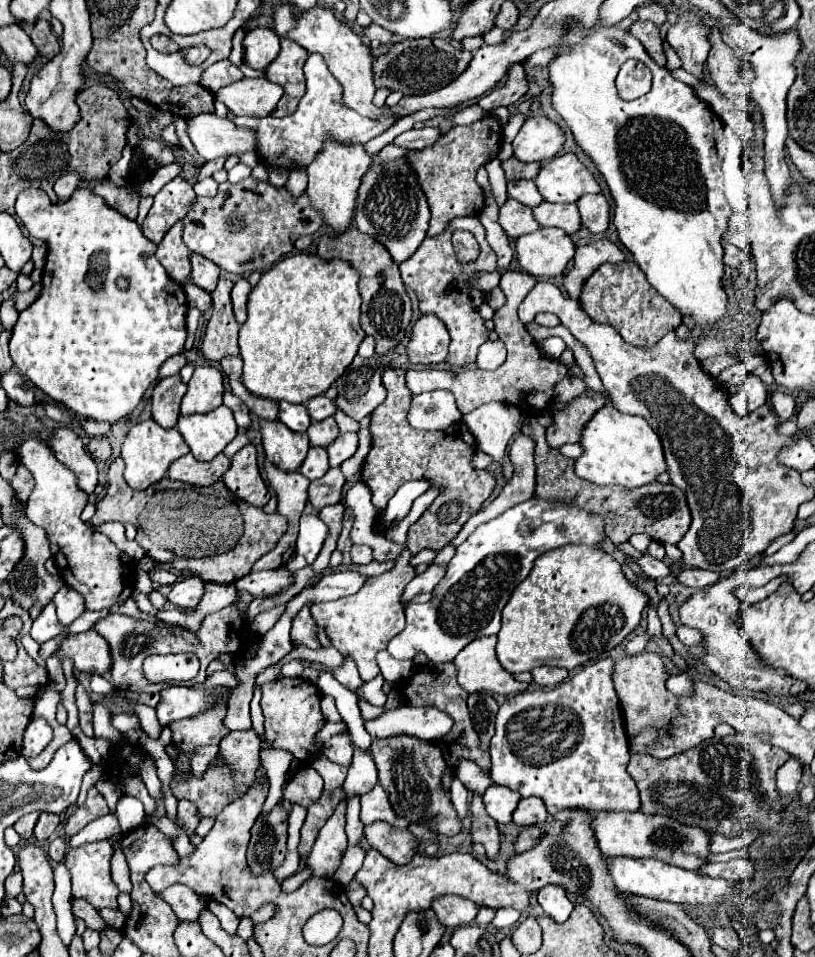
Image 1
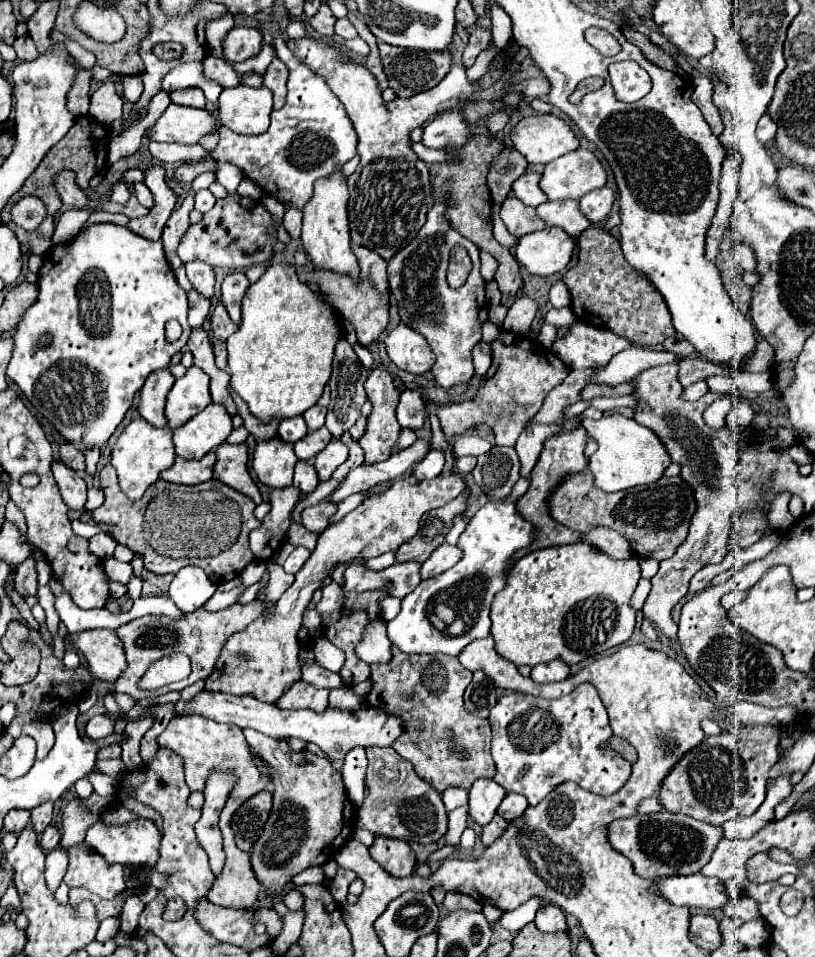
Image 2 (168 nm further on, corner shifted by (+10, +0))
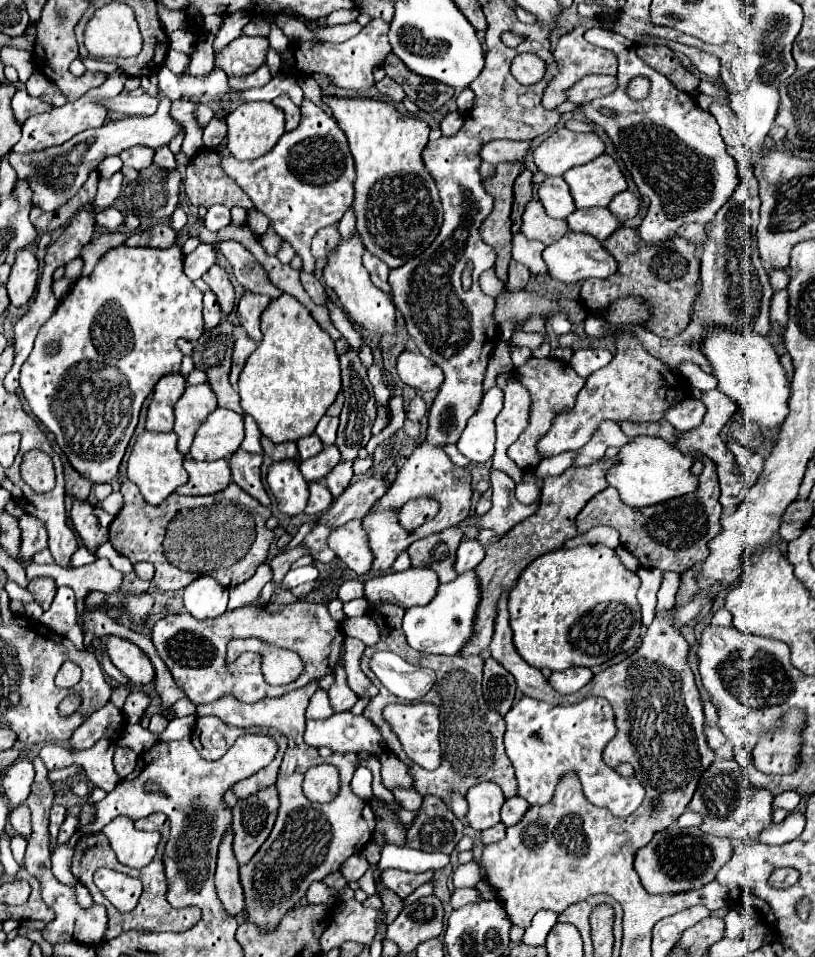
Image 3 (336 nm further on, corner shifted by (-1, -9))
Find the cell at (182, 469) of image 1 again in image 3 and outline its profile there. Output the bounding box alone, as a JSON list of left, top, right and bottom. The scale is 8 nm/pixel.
[176,458,230,496]

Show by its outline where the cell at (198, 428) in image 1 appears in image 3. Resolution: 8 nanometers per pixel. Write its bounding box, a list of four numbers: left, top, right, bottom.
[190,408,244,462]

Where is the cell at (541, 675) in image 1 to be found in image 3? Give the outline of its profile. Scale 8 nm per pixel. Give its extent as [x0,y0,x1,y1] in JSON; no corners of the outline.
[548,668,592,694]

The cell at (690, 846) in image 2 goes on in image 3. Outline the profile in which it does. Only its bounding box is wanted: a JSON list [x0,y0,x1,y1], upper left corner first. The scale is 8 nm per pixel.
[634,824,734,894]

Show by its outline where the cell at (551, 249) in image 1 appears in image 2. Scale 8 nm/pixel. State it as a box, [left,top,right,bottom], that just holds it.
[515,227,575,275]

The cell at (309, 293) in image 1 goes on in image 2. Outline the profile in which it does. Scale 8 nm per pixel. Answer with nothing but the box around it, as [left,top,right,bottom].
[227,263,341,423]

